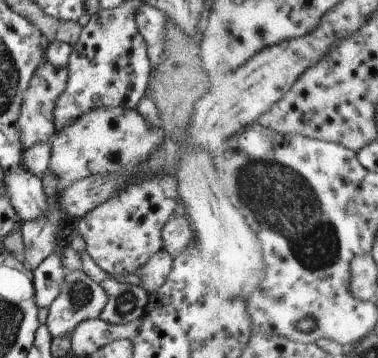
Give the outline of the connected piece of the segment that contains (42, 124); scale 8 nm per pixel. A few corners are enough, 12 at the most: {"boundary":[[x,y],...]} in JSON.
{"boundary":[[40,64],[24,92],[16,128],[22,146],[53,138],[56,98],[68,66]]}

